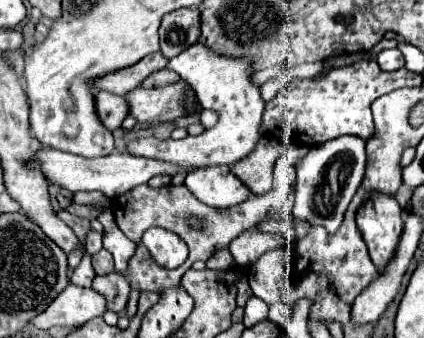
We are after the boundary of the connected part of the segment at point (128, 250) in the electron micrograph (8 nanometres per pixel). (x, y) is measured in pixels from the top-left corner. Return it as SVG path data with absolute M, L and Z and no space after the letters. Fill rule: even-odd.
M112 209L101 213L98 216L98 220L104 227L103 248L112 254L116 271L122 273L122 275L126 275L126 271L128 271L128 261L130 261L130 257L134 255L137 247L136 244L130 241L122 231L120 231L116 225Z

